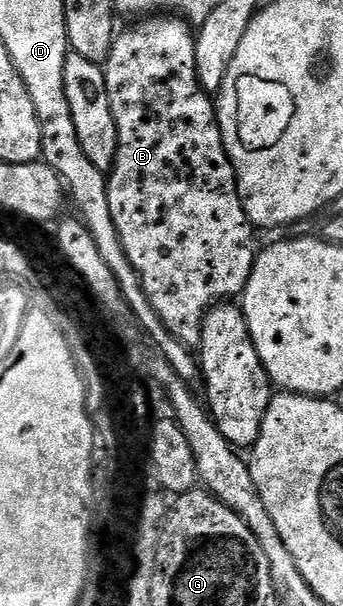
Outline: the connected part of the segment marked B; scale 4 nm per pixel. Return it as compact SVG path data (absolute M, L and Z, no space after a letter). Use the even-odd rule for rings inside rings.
M145 16L134 22L137 22L134 26L127 27L122 34L120 31L114 37L109 58L103 63L107 96L111 100L111 112L117 129L115 164L107 174L109 184L107 204L111 204L111 217L115 219L115 228L119 228L119 240L123 240L123 252L127 252L127 260L131 260L131 268L135 268L147 300L155 308L166 328L178 340L187 347L197 348L200 347L205 317L208 316L210 310L226 300L236 299L233 298L236 294L238 297L245 293L245 286L249 283L249 277L253 271L255 257L253 233L255 233L255 227L249 221L247 212L241 203L241 193L237 191L237 173L223 144L221 125L217 123L214 99L206 94L205 89L197 79L195 34L190 23L177 16Z

